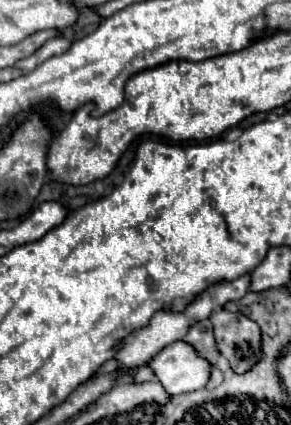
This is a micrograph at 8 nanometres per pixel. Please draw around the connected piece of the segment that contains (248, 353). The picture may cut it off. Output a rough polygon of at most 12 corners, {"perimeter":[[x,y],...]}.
{"perimeter":[[215,310],[219,352],[237,374],[261,356],[259,326],[247,316]]}

